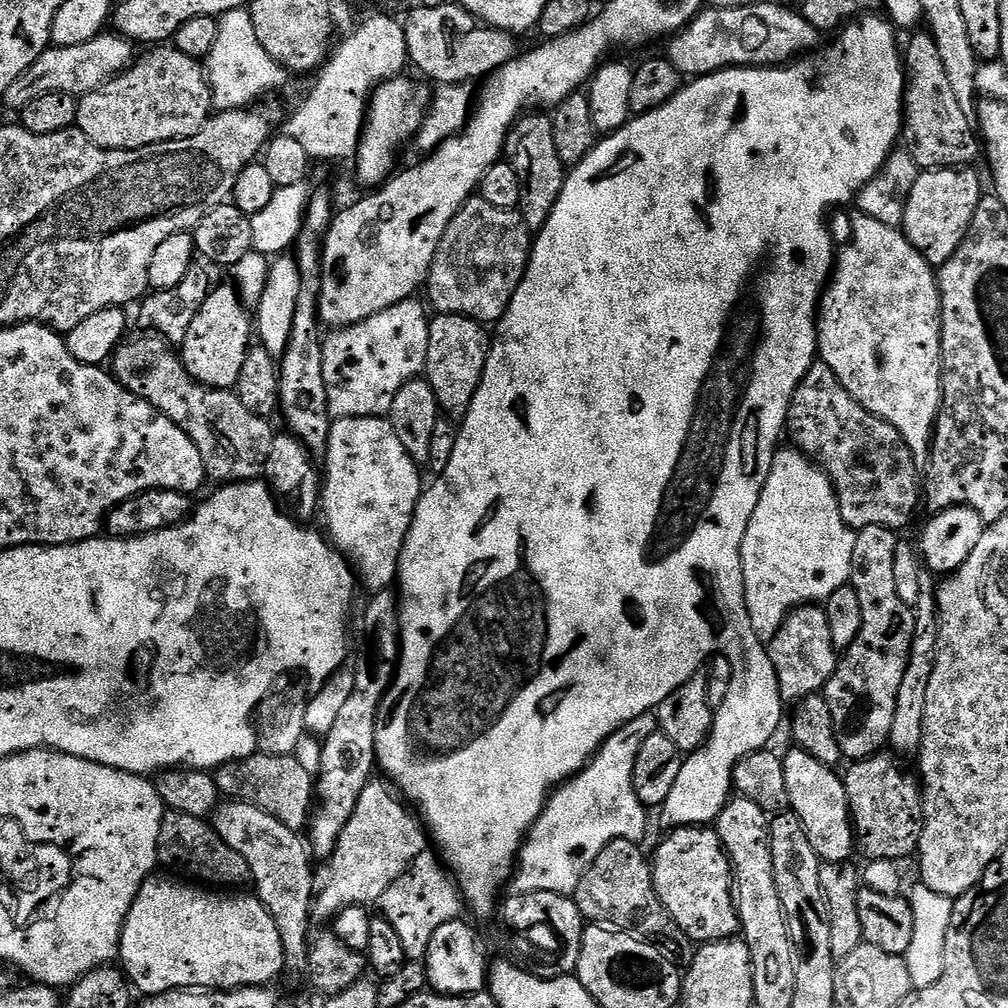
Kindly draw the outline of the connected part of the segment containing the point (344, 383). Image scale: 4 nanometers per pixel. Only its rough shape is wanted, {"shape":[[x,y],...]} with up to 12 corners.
{"shape":[[416,298],[323,337],[329,417],[387,417],[423,373]]}

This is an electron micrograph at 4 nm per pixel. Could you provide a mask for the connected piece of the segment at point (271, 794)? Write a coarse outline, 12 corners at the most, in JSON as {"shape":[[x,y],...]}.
{"shape":[[257,751],[215,769],[221,797],[282,826],[310,824],[314,776]]}

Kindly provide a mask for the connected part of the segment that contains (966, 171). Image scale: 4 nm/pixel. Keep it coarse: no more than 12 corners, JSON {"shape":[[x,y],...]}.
{"shape":[[972,166],[921,171],[902,231],[939,270],[982,195]]}

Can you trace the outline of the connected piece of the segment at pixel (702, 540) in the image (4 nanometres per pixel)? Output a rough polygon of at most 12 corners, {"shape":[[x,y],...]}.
{"shape":[[883,15],[564,177],[400,555],[379,771],[480,916],[719,654]]}

